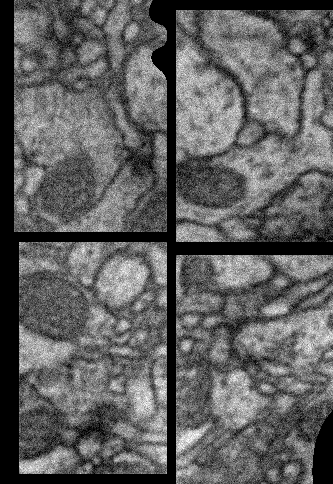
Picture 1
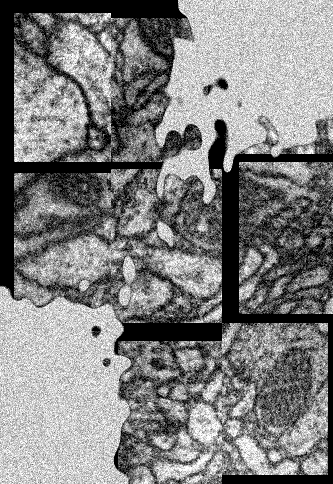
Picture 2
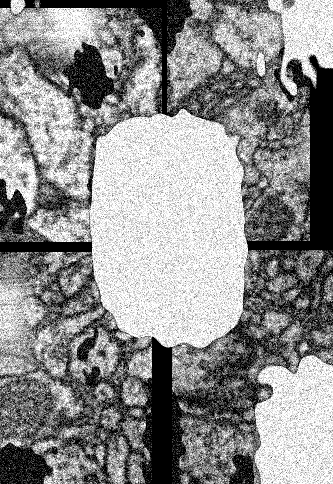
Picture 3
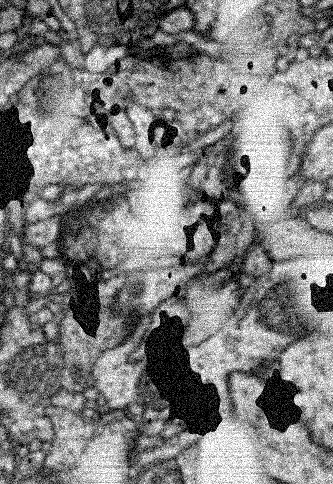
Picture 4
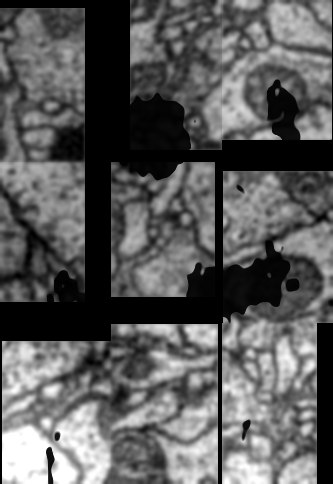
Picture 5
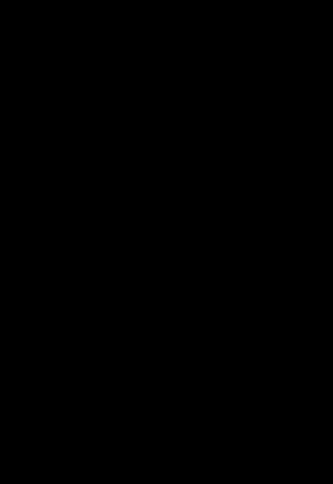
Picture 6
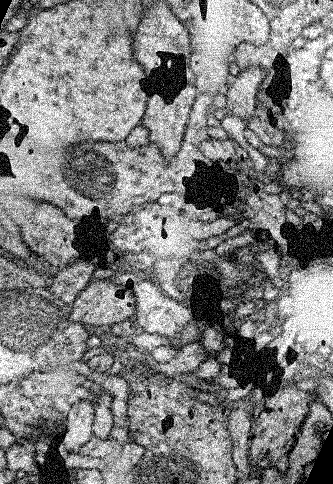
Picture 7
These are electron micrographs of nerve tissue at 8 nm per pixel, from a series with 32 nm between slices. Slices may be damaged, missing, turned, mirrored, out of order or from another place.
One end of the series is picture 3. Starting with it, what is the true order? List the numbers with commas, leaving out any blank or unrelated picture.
3, 4, 5, 1, 7, 2

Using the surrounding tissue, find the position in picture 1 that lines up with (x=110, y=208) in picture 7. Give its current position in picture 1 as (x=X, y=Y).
(x=248, y=207)

